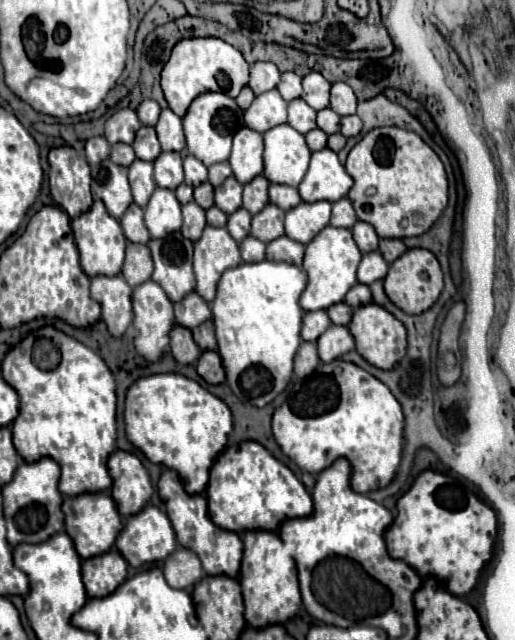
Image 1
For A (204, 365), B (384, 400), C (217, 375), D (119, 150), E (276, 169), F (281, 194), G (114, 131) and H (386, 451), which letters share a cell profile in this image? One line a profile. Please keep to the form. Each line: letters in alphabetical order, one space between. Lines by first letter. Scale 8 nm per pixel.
A C
B H
D
E
F
G

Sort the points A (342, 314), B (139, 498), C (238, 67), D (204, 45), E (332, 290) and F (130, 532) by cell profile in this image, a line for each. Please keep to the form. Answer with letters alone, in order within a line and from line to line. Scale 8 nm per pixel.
A
B
C D
E
F

